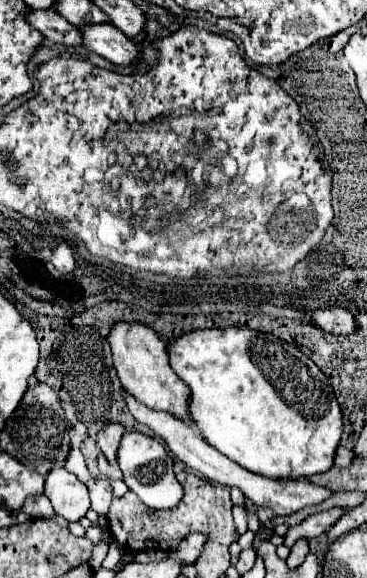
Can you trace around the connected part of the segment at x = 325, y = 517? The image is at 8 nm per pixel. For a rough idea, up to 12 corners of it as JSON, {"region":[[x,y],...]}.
{"region":[[344,509],[316,513],[304,523],[288,529],[286,545],[298,537],[318,537],[328,531]]}

